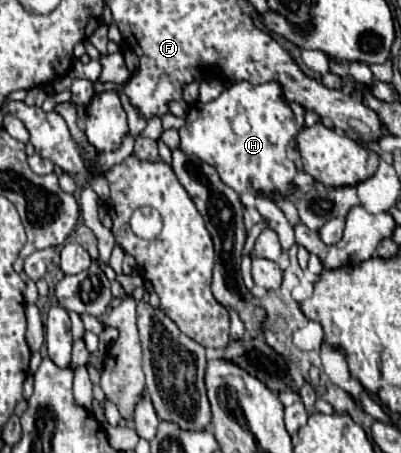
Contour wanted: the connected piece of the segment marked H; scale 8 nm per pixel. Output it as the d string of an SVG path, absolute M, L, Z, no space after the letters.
M240 81L230 85L218 99L196 103L188 109L186 125L180 129L180 149L210 163L220 179L238 195L260 193L274 199L274 191L280 191L286 199L292 199L298 169L286 157L286 147L302 127L304 107L288 103L280 83L250 85L248 81Z

